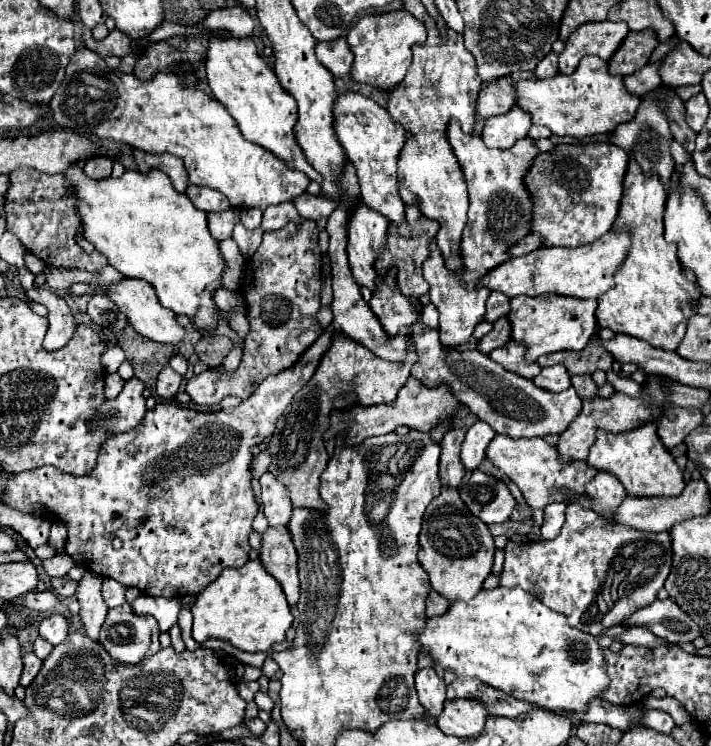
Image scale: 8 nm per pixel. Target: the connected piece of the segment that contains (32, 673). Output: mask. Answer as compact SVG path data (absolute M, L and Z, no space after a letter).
M32 652L32 654L26 654L24 656L24 672L22 672L22 678L20 678L20 684L26 688L30 686L30 682L36 678L36 674L42 670L42 660Z

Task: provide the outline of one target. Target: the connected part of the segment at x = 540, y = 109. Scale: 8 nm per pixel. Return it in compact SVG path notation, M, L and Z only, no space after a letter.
M584 56L570 76L558 72L554 78L516 82L516 104L532 116L534 124L548 126L556 136L586 138L598 132L610 132L618 124L630 122L636 116L640 98L628 94L622 80L622 76L608 74L604 60L598 56Z

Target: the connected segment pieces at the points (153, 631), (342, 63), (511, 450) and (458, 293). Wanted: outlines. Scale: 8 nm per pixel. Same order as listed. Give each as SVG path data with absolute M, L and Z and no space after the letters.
M122 604L118 608L108 610L108 616L102 626L98 642L102 642L102 646L106 648L106 652L110 652L110 656L114 660L118 660L122 664L138 664L140 660L144 660L160 650L158 634L160 634L158 622L152 616L140 616L132 610L130 604Z
M338 38L334 42L318 42L316 44L316 58L338 78L350 72L354 54L348 48L346 38Z
M496 434L494 440L490 442L490 446L486 448L486 458L522 490L526 502L532 508L544 508L550 502L564 500L562 494L558 492L560 488L570 488L572 492L582 494L584 484L588 480L592 480L594 474L598 472L584 460L564 464L558 460L558 454L554 454L554 452L556 450L552 446L548 446L542 438L528 440L528 438L510 438L504 434Z
M454 118L448 122L446 136L464 172L464 182L468 186L468 198L470 198L468 226L464 228L462 242L460 242L462 268L450 272L446 268L440 248L432 240L430 256L422 264L422 276L430 284L430 292L428 292L430 302L440 312L440 326L438 326L440 340L446 348L454 348L470 340L474 326L484 316L484 304L490 290L476 290L480 276L484 276L488 270L496 268L498 264L506 262L508 260L506 250L528 234L532 202L524 188L524 174L530 168L532 158L538 154L538 148L532 138L522 138L512 148L506 150L488 148L480 136L464 134Z

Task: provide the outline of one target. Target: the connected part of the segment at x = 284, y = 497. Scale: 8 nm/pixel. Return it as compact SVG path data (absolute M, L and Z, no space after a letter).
M266 472L260 478L262 486L262 512L266 514L268 522L274 526L288 524L292 516L292 502L288 498L288 490L274 478L272 472Z

